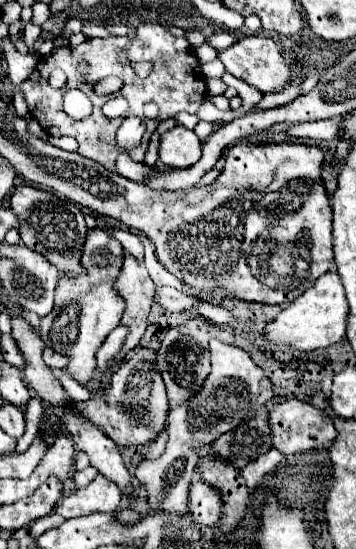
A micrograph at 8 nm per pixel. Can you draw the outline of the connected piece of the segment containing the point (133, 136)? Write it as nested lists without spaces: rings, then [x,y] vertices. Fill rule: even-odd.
[[[126,116],[124,122],[122,122],[122,126],[118,128],[116,144],[120,148],[137,146],[142,136],[144,136],[144,130],[146,130],[146,124],[142,122],[142,118],[138,118],[138,116]]]

